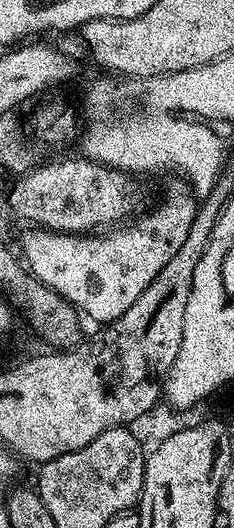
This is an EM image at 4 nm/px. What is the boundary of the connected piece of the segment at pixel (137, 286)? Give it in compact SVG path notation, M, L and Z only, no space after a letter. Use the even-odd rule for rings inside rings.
M174 181L178 182L167 188L162 203L155 210L148 211L143 218L135 217L129 224L111 229L101 236L57 232L30 232L34 234L24 235L20 254L25 265L44 284L48 284L48 288L52 288L64 300L71 302L74 309L87 319L90 317L92 321L98 322L97 324L115 322L117 318L124 316L124 312L128 312L128 308L132 308L132 304L136 304L136 296L140 296L140 292L144 292L144 288L148 288L148 284L156 280L156 274L164 268L164 264L168 264L168 260L172 260L172 256L180 252L184 236L188 236L192 228L192 220L199 207L196 195L185 181Z

